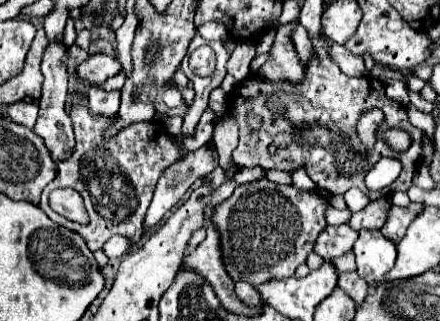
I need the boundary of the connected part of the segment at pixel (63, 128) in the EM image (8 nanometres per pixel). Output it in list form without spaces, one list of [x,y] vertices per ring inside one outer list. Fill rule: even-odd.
[[[55,40],[55,42],[47,44],[47,50],[45,50],[43,62],[41,62],[41,72],[45,76],[43,94],[39,98],[39,118],[37,118],[37,124],[33,128],[33,132],[39,134],[45,140],[45,144],[51,150],[51,156],[53,156],[55,162],[71,156],[73,146],[75,146],[73,126],[71,126],[69,114],[65,110],[65,102],[67,102],[67,78],[69,78],[67,76],[67,60],[69,60],[69,54],[67,54],[67,44],[63,40]]]

